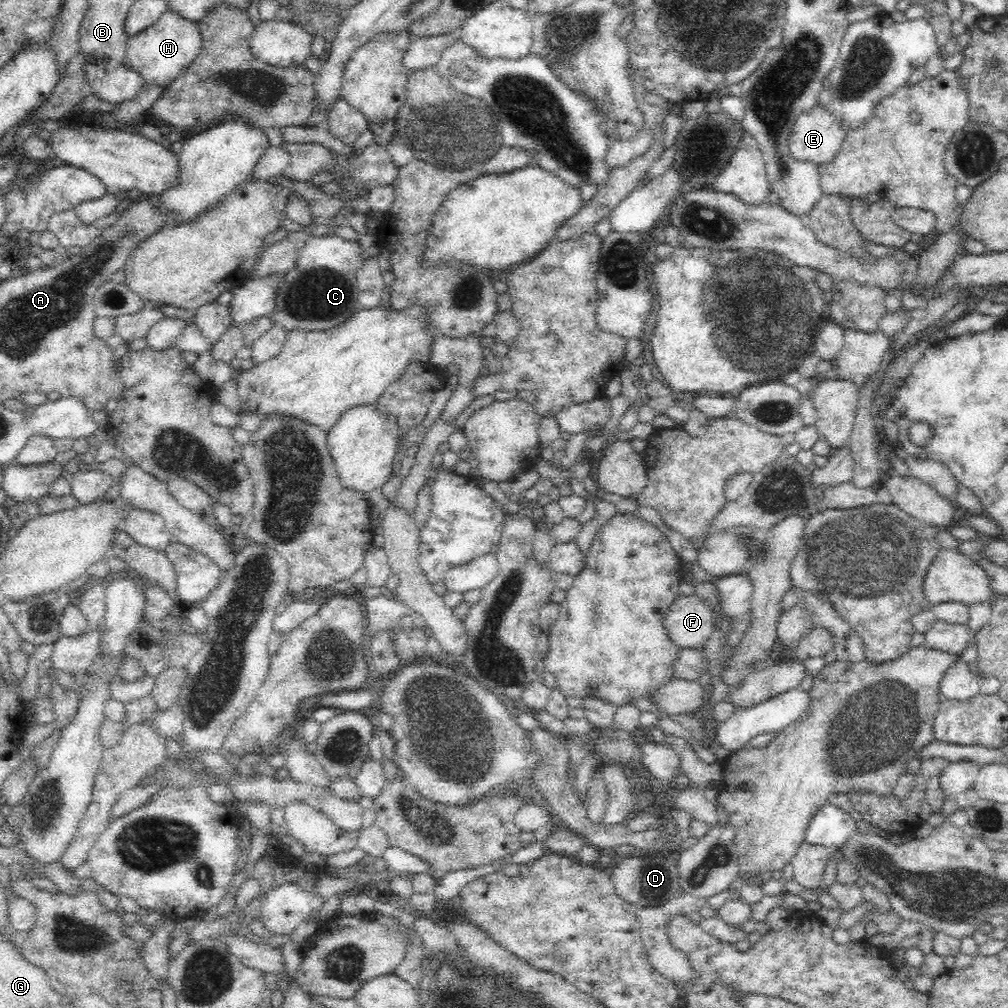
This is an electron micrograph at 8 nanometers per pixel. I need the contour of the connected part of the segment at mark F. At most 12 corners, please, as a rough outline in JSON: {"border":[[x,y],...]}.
{"border":[[694,594],[675,598],[661,623],[676,646],[698,649],[713,609]]}

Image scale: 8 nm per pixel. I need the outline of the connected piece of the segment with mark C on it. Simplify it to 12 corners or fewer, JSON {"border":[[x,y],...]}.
{"border":[[304,240],[272,325],[328,331],[360,312],[358,241]]}

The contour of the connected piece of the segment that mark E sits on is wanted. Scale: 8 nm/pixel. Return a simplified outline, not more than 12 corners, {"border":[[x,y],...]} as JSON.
{"border":[[823,108],[796,117],[789,157],[826,164],[848,134]]}

